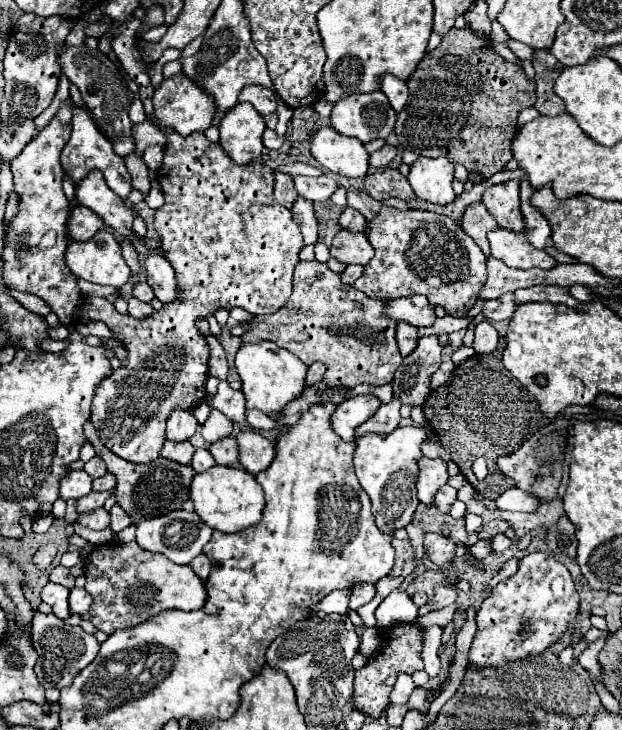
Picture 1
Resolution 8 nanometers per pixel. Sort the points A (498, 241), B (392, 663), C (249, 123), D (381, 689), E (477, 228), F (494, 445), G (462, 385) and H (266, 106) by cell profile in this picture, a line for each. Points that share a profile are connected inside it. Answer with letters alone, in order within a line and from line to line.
A
B D
C
E
F G
H

